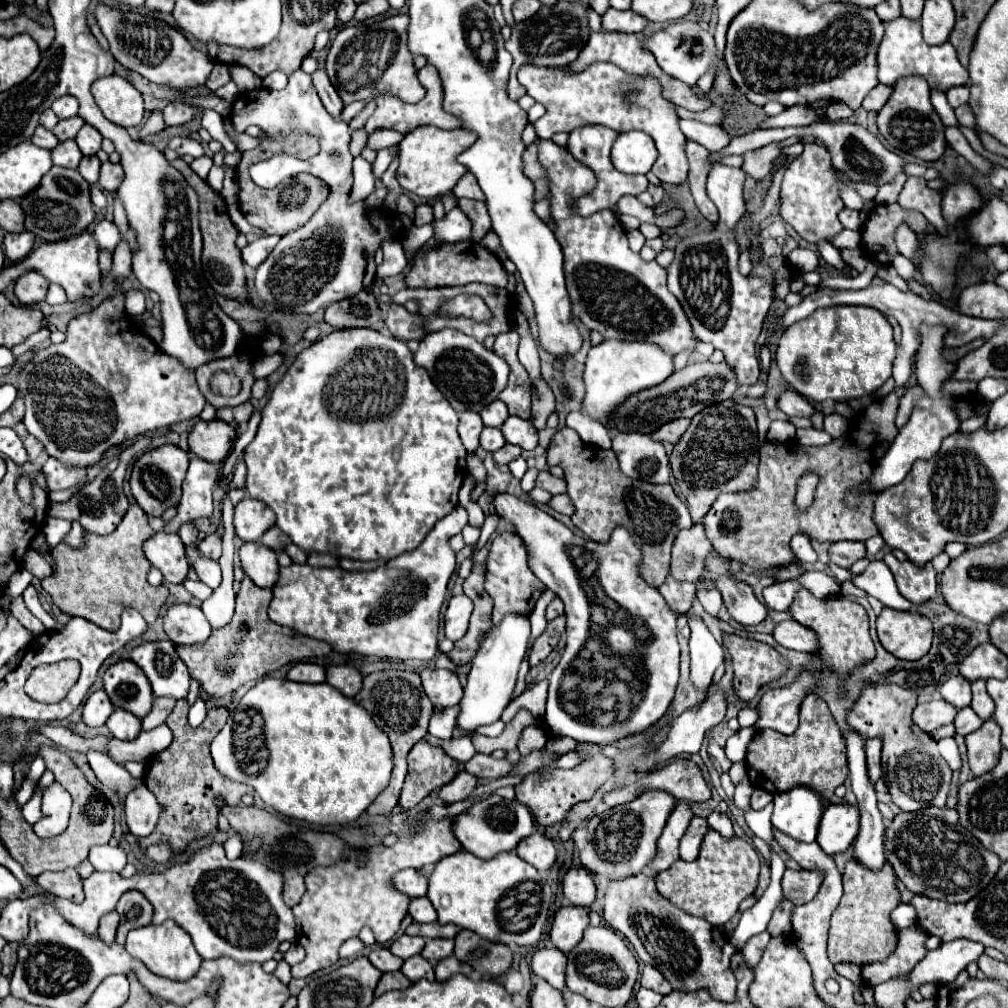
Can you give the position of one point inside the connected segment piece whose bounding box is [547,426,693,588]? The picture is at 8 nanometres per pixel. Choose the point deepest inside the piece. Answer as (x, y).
(604, 498)

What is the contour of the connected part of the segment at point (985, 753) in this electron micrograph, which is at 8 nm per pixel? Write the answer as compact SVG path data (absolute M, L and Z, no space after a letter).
M987 720L979 730L971 732L965 738L967 744L967 758L973 776L981 776L995 768L1001 752L1001 728L995 720Z

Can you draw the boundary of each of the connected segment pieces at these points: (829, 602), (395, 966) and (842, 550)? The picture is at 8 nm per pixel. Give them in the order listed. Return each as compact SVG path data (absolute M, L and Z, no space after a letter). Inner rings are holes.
M799 592L799 596L795 596L795 604L791 604L791 614L797 622L803 622L803 626L809 626L817 632L823 644L823 648L817 652L821 662L833 666L839 674L847 674L851 668L875 658L875 646L869 634L869 618L861 604L845 596L817 600L809 592Z
M375 948L375 950L371 950L369 960L371 960L371 964L373 964L377 970L381 970L381 972L399 970L401 964L403 964L403 960L397 958L397 956L393 956L387 948Z
M833 542L829 546L829 560L841 568L851 568L853 562L865 556L863 542Z

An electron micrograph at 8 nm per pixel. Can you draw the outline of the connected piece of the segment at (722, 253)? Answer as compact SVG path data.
M721 162L711 166L707 194L719 210L717 230L687 236L677 244L675 260L667 268L667 286L683 304L683 310L695 328L695 338L711 342L715 348L723 350L727 364L735 370L737 382L753 386L761 376L755 344L771 306L771 280L761 276L741 276L737 270L739 250L733 238L733 228L745 214L743 180L745 172L741 168L731 168Z

